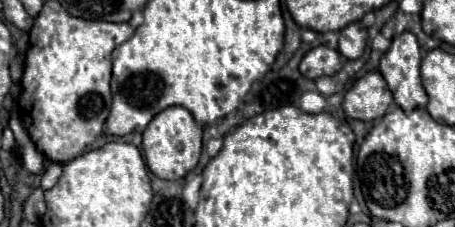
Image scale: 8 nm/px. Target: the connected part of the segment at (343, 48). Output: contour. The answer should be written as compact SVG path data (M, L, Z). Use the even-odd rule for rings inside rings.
M352 23L340 31L338 51L346 59L358 59L366 47L366 39L368 39L366 29L360 23Z

